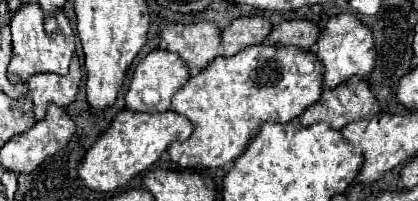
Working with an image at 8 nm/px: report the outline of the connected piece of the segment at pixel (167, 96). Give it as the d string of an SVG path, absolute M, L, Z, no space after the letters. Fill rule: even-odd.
M156 49L148 53L134 69L134 75L132 75L132 81L126 93L126 109L130 111L168 111L174 93L188 79L190 79L190 69L180 59L180 55L166 51L166 49Z

